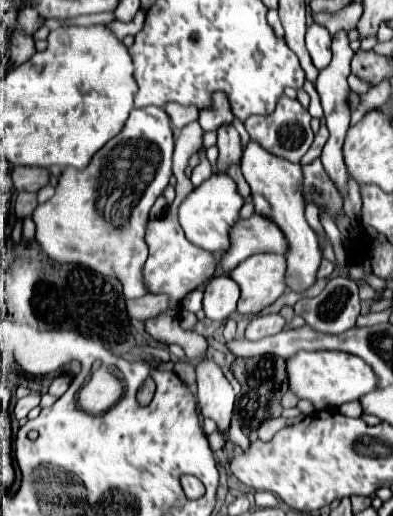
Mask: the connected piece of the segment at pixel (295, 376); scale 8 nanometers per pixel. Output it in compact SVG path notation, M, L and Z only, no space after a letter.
M299 351L299 355L287 359L287 373L291 391L295 391L299 399L309 399L317 409L359 401L377 387L375 371L357 355L343 351Z

